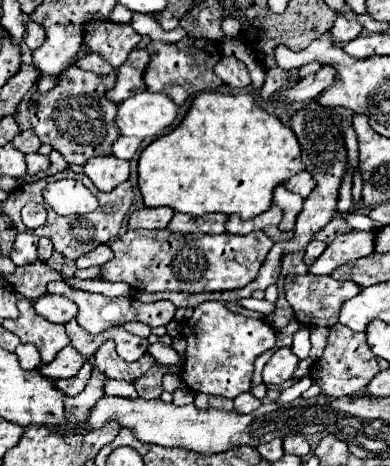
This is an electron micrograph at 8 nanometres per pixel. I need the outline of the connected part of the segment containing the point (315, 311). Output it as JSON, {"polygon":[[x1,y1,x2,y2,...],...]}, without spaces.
{"polygon":[[310,272,306,274,288,274,284,282,286,300,294,310,294,316,304,326,334,326,338,322,340,308,346,300,356,296,360,292,360,286,352,280,334,280,332,276,314,276]]}

